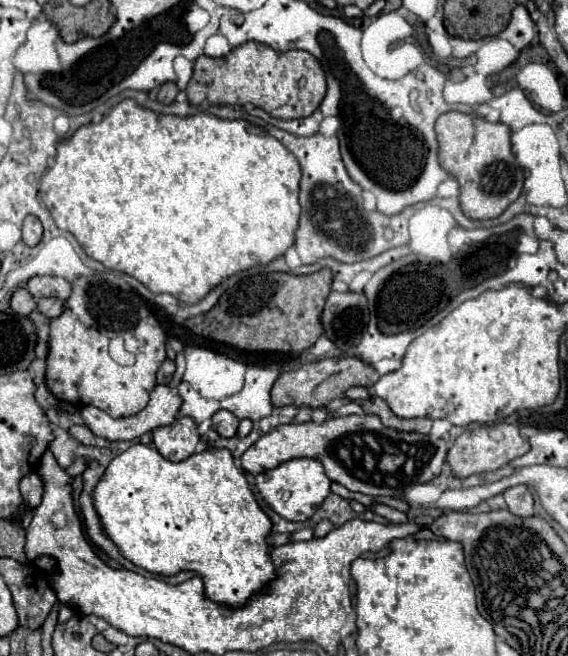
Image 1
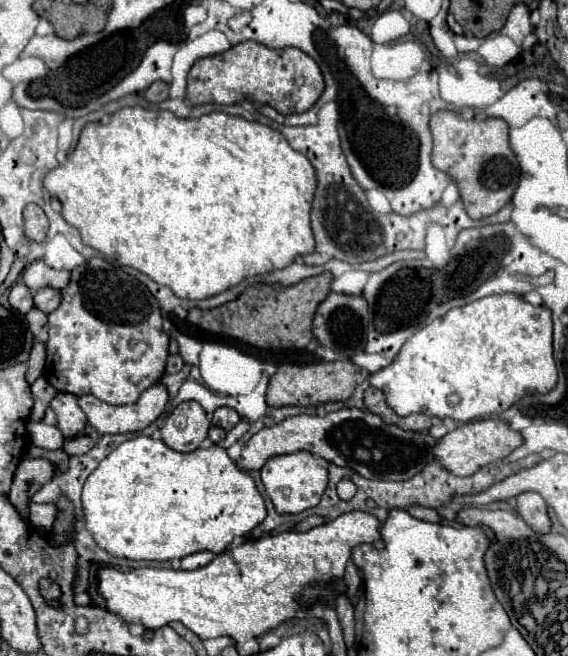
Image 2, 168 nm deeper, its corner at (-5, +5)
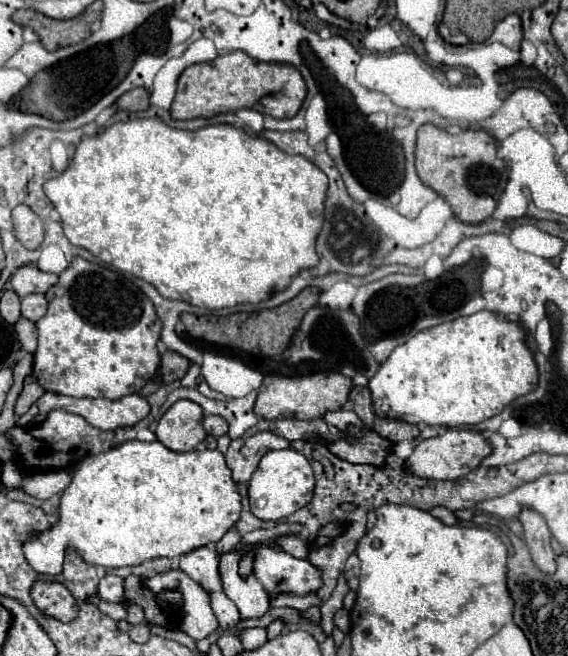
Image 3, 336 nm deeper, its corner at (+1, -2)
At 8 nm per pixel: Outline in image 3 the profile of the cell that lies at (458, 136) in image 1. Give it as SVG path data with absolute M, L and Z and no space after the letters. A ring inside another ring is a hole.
M422 125L416 139L416 173L422 183L448 201L454 215L464 223L492 217L508 181L508 167L496 155L496 141L482 129L450 135L434 125Z

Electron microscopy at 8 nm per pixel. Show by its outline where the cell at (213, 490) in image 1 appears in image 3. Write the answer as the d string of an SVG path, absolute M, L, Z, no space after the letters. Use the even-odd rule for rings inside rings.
M126 441L106 453L98 453L98 455L86 455L82 461L78 461L72 469L72 483L60 493L60 505L58 505L58 517L54 519L54 523L44 529L44 531L34 531L32 537L28 541L24 541L22 545L22 551L24 551L24 557L26 561L30 563L30 567L36 571L36 573L48 573L48 575L58 575L62 573L62 567L60 567L60 559L64 557L66 549L74 549L86 563L90 565L100 565L100 567L106 567L106 569L116 569L116 567L126 567L126 565L140 565L142 561L148 561L148 559L154 559L154 557L178 557L178 555L184 555L192 549L198 549L198 547L204 547L208 543L216 543L228 529L234 527L234 523L240 519L240 511L242 511L242 503L240 503L240 495L236 491L236 483L232 481L230 477L230 469L224 461L224 455L214 449L204 449L204 451L186 451L186 453L178 453L178 451L172 451L168 449L166 445L162 445L160 441L152 441L152 443L144 443L144 441Z

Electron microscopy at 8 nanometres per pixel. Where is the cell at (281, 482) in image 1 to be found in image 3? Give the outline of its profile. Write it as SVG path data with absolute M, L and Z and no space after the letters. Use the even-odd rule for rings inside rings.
M280 449L268 451L262 459L258 469L254 471L250 485L248 485L248 501L250 511L258 519L264 521L280 521L286 515L302 509L314 489L314 473L310 461L296 449Z

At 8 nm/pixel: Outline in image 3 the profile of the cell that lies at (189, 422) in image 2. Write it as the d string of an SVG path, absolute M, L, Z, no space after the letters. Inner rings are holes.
M176 401L158 421L156 437L172 451L192 451L196 441L204 441L206 431L202 427L202 407L194 401Z

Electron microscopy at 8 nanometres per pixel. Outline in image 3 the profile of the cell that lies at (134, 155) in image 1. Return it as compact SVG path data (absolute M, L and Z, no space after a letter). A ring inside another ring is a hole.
M134 119L128 123L114 123L94 137L82 137L70 167L60 177L44 183L44 193L58 209L64 235L70 243L88 249L92 255L124 273L148 281L158 289L162 297L186 301L202 309L224 309L242 303L266 301L270 295L284 291L290 285L290 279L302 269L316 267L320 261L316 255L316 237L322 229L326 191L328 179L324 171L314 167L314 163L310 163L306 157L288 155L262 137L250 137L234 125L208 125L198 131L184 131L166 125L160 119Z

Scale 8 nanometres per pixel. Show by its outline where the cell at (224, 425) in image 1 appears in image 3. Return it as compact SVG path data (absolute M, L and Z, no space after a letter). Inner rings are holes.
M206 415L204 421L202 421L204 429L208 435L214 435L214 437L220 437L220 435L226 435L228 433L228 423L224 417L218 417L218 415Z

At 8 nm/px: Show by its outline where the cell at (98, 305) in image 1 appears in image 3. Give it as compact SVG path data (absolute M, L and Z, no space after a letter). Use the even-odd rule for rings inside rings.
M74 257L72 263L60 273L54 287L46 291L48 311L36 321L38 349L34 353L34 379L46 389L70 397L106 397L120 399L138 393L156 373L160 355L156 343L160 339L162 321L158 319L152 301L122 273L104 265L90 263Z

